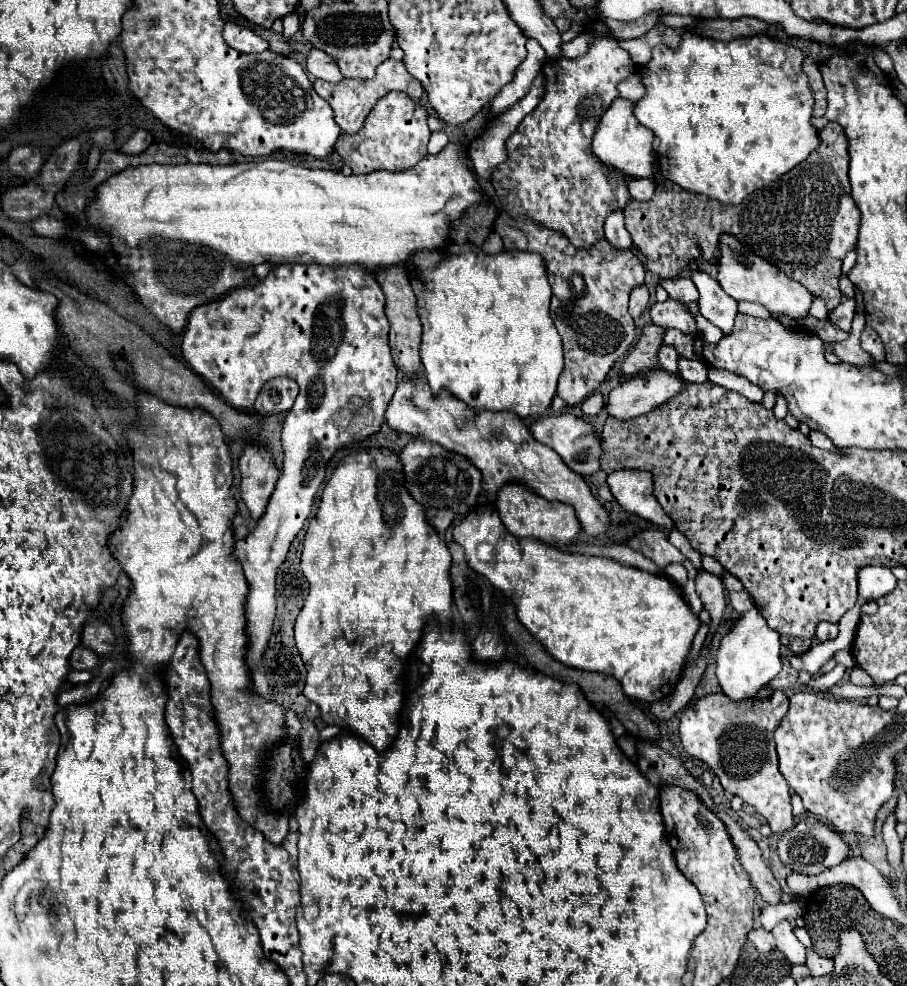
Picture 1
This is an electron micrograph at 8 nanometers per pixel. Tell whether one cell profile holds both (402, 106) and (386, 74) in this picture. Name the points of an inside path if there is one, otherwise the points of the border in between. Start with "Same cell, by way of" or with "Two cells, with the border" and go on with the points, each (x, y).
Two cells, with the border (366, 122), (367, 116), (369, 112), (373, 111), (375, 104), (378, 104), (380, 99), (383, 99), (391, 92), (404, 92), (415, 104), (420, 105)

